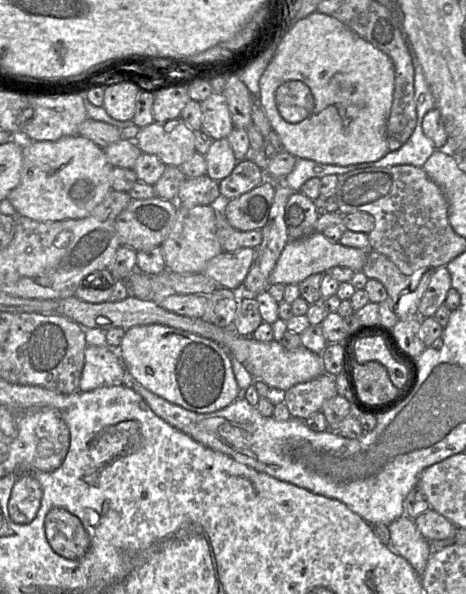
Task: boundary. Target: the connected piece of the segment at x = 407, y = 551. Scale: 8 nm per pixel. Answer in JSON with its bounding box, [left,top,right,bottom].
[390,515,430,577]

